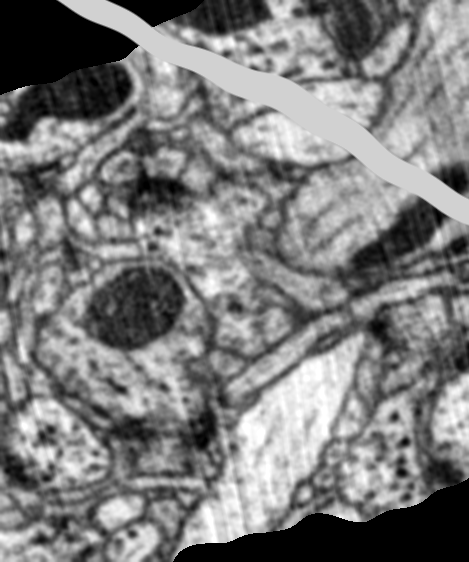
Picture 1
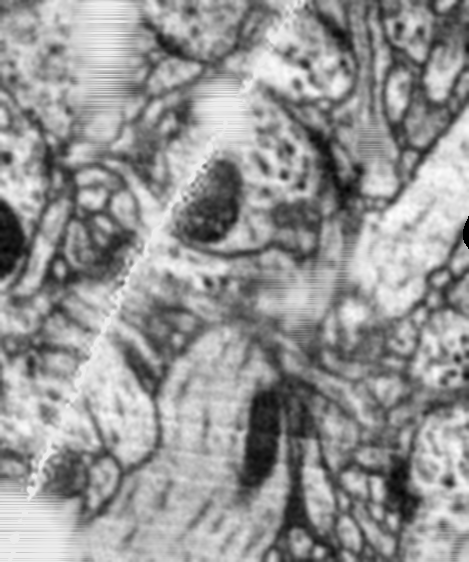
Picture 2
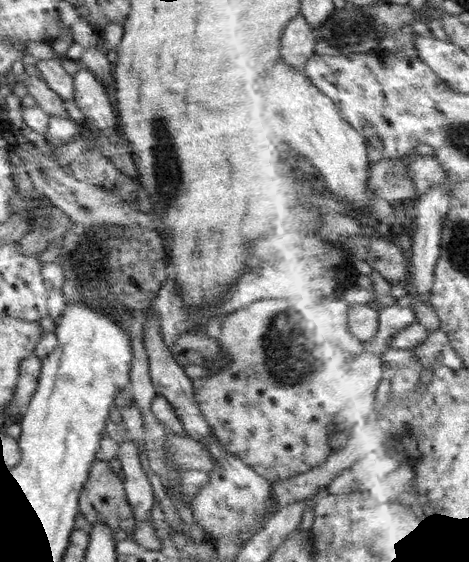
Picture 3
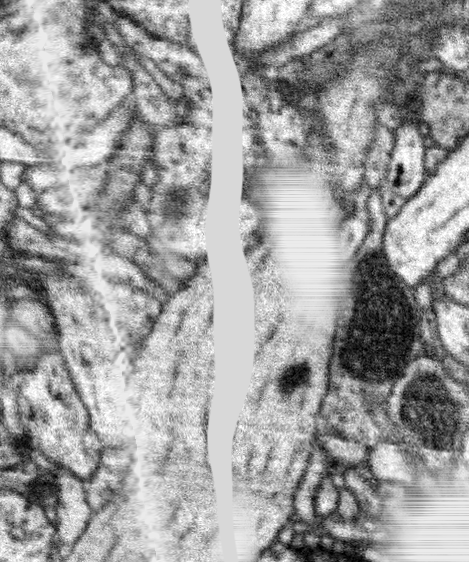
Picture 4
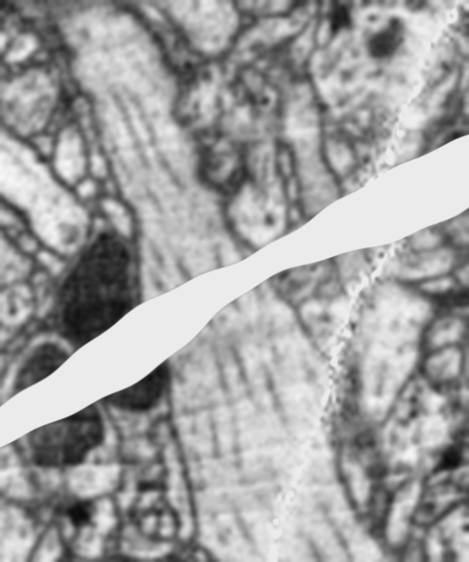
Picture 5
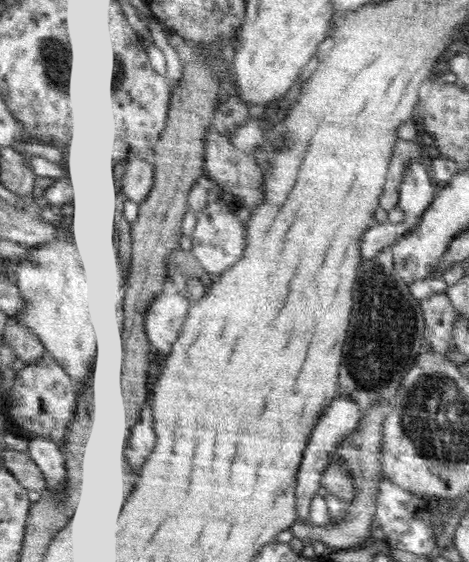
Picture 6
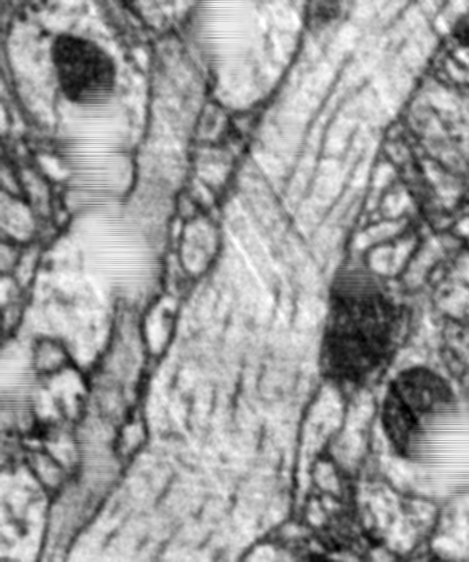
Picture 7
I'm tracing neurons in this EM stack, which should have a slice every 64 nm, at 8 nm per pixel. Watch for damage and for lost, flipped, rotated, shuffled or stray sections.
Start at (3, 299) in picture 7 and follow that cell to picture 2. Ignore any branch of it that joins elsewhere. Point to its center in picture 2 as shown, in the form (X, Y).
(61, 334)

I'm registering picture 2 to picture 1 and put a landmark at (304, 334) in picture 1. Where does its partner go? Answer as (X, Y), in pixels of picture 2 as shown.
(310, 323)

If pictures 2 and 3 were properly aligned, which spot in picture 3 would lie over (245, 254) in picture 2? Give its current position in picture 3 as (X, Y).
(235, 308)

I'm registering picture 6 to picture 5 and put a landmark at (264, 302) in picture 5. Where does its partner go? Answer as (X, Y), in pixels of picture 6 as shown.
(229, 301)

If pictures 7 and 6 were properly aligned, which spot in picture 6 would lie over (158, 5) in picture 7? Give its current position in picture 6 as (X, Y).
(175, 6)

